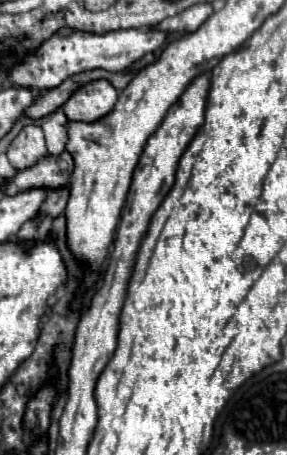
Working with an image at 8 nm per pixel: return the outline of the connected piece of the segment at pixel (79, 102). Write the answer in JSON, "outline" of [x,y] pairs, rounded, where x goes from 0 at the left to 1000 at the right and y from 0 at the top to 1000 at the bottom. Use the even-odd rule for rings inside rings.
{"outline":[[[334,176],[258,202],[216,242],[244,268],[334,268],[397,237],[404,220],[404,193],[376,176]]]}

